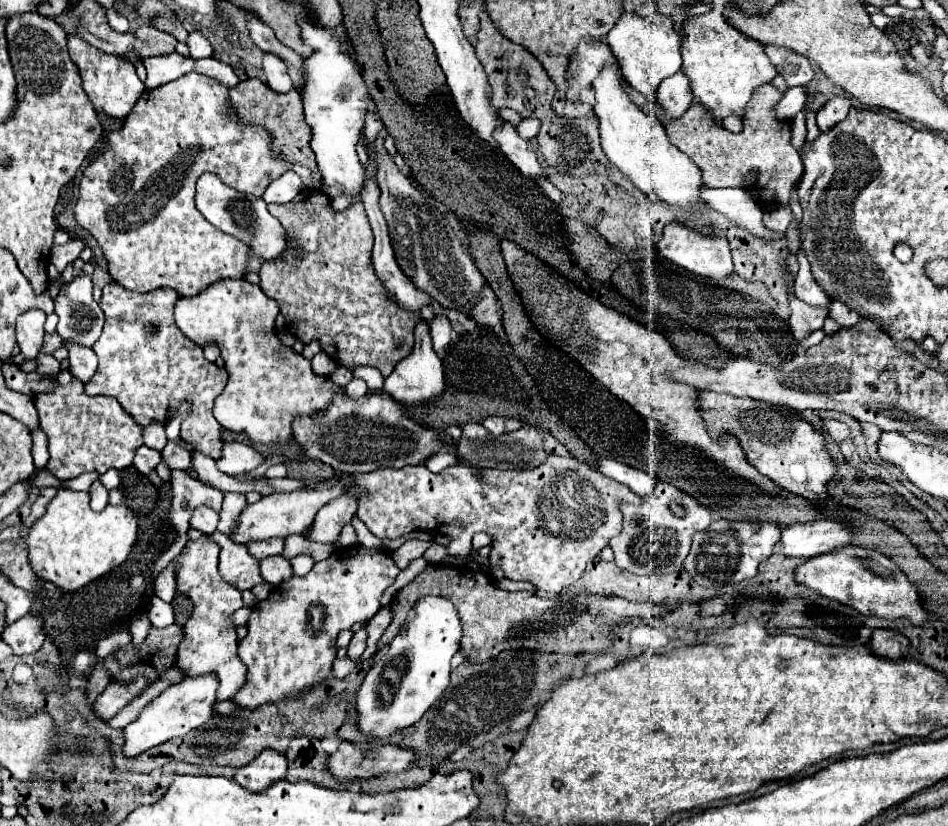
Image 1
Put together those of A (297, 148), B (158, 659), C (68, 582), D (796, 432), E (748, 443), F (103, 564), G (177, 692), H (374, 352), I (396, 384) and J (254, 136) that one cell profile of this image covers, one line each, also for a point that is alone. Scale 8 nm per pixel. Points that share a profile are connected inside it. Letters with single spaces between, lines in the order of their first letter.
A
B
C F
D E
G
H
I
J

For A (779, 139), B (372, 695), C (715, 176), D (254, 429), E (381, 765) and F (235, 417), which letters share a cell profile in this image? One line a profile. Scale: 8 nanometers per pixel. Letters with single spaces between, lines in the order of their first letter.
A C
B
D F
E

